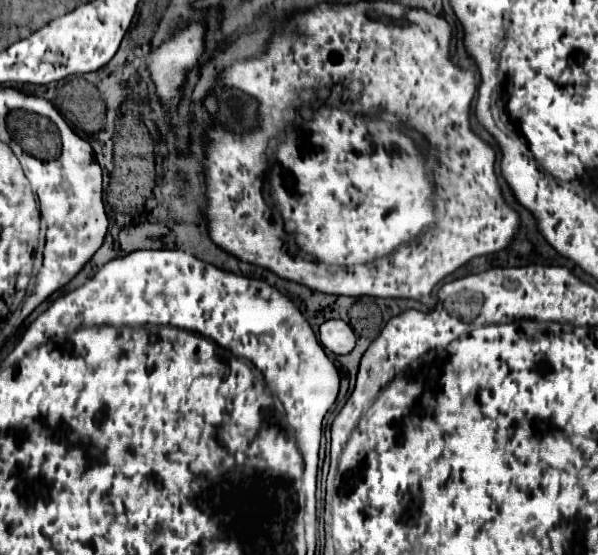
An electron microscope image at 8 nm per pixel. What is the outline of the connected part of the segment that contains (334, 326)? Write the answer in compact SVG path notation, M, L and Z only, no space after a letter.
M327 320L321 324L319 338L325 348L329 348L333 354L349 354L355 346L355 334L351 326L343 320Z

